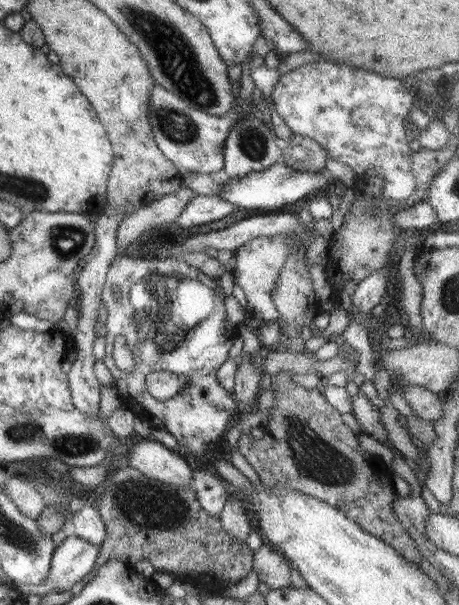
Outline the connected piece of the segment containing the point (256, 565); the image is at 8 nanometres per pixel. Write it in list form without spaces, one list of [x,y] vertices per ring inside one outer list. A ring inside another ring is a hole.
[[[264,545],[254,552],[252,570],[270,589],[291,587],[291,568],[290,562],[279,552],[273,551],[269,545]]]

